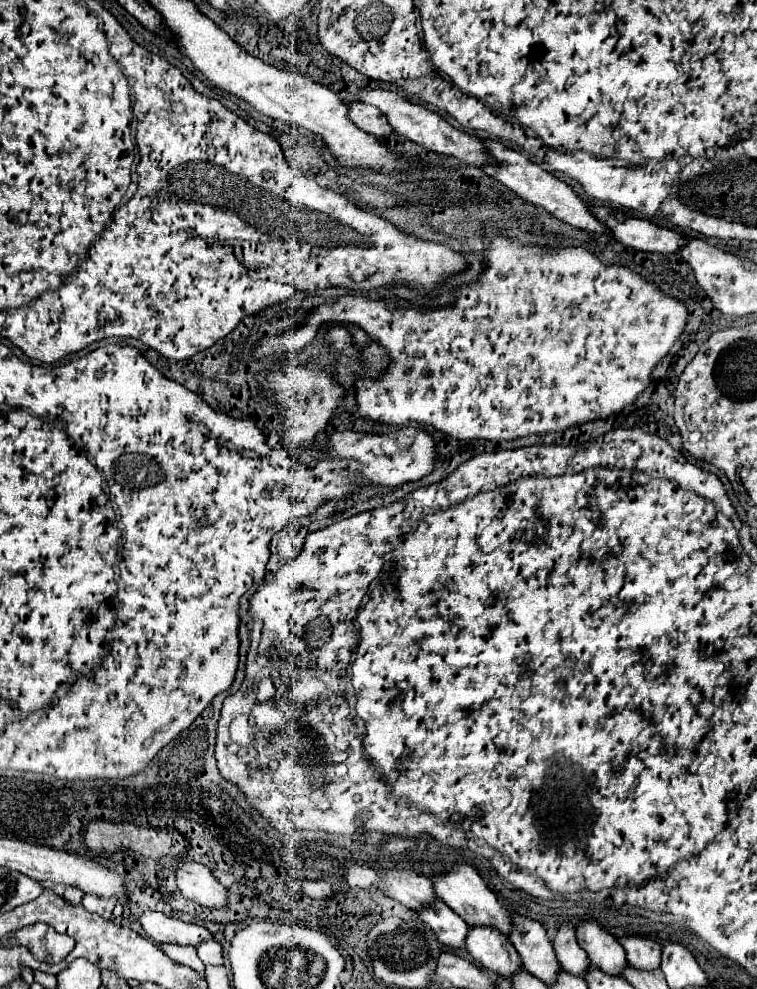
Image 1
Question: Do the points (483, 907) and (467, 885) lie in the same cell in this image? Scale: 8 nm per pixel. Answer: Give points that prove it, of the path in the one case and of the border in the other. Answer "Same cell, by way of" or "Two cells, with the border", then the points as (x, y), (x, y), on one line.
Same cell, by way of (477, 896)

